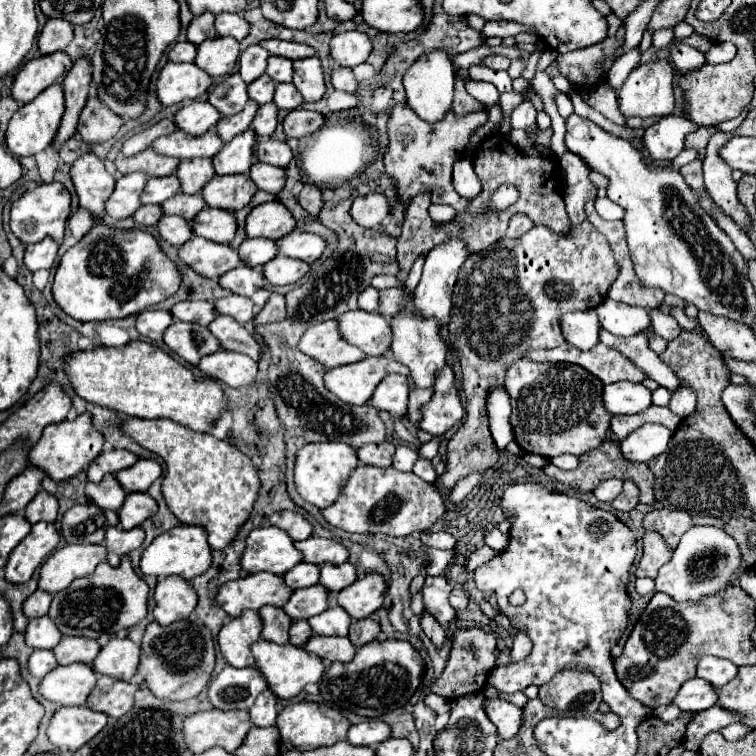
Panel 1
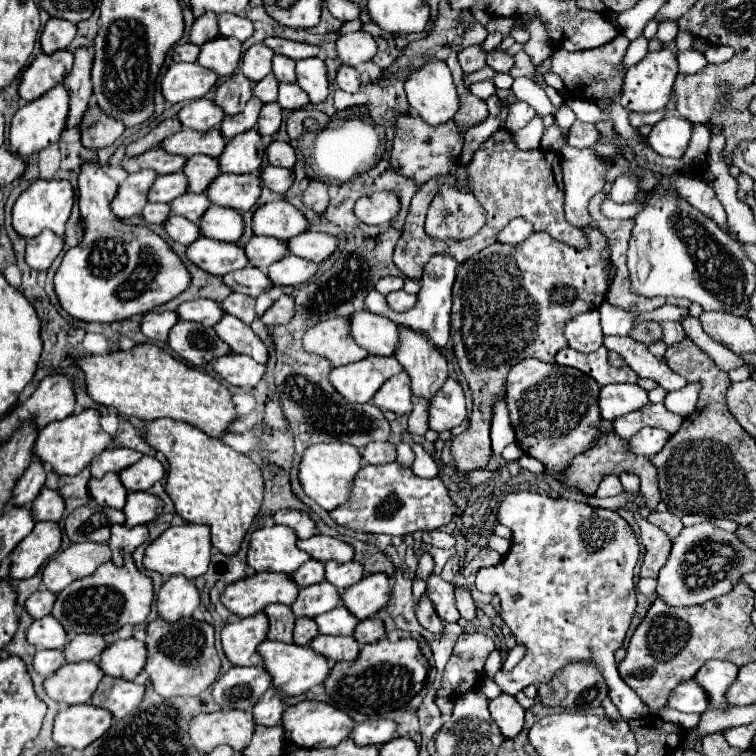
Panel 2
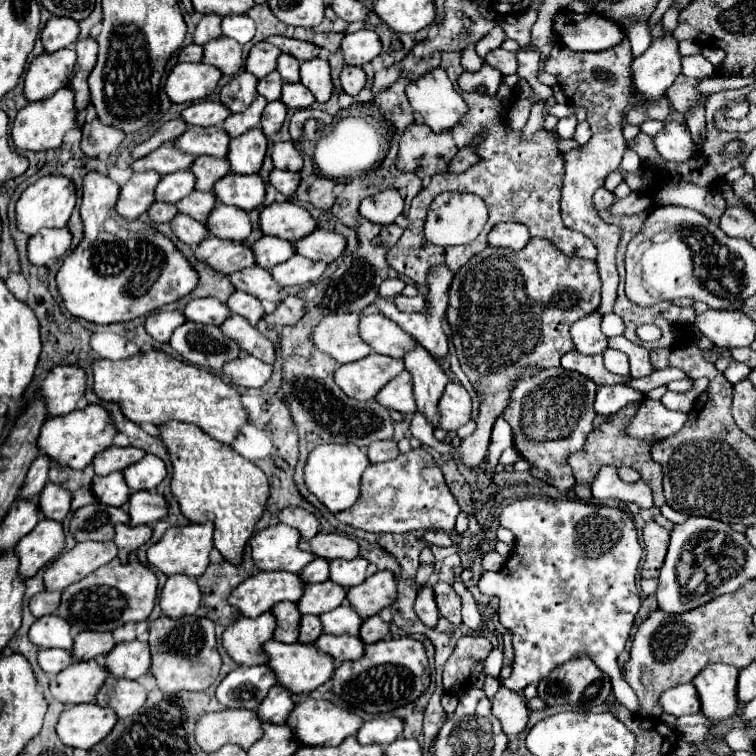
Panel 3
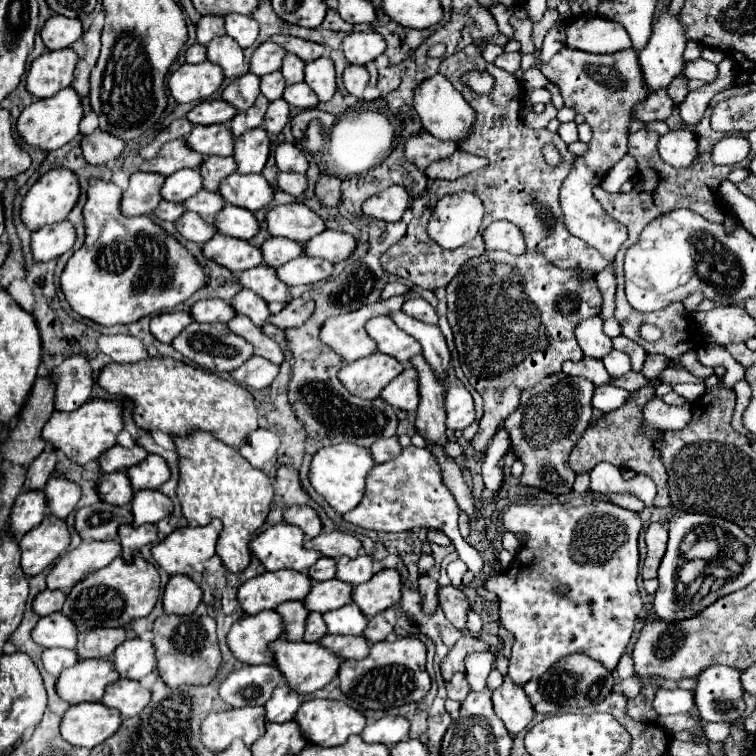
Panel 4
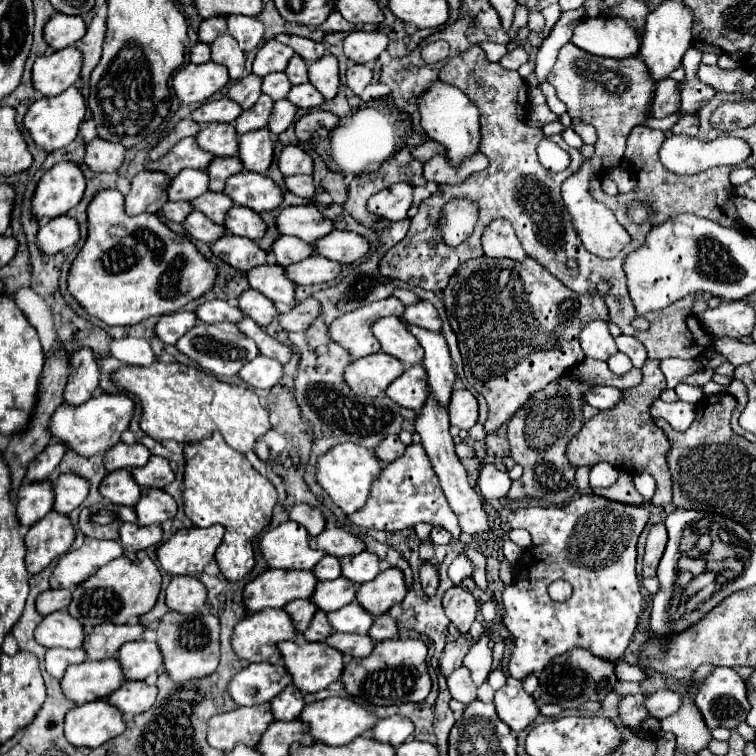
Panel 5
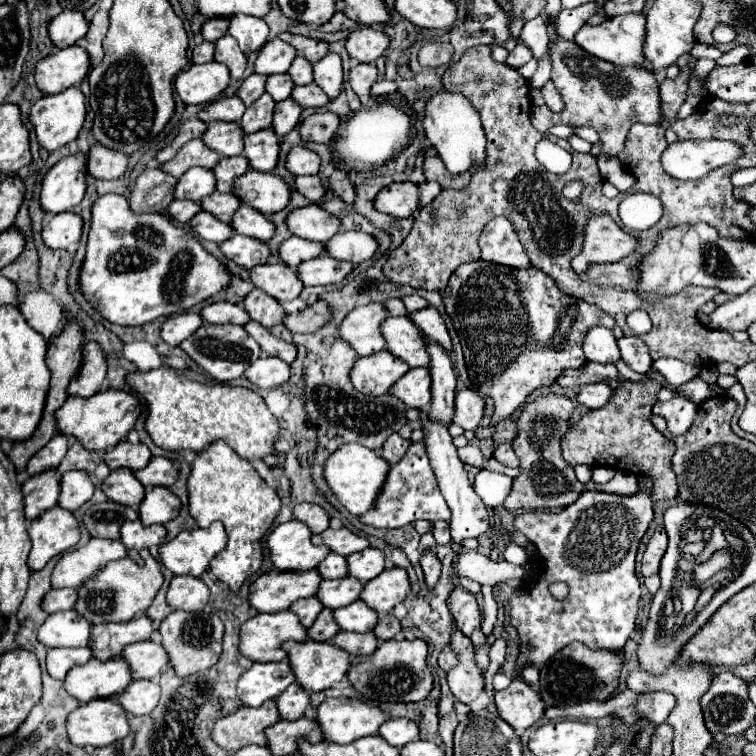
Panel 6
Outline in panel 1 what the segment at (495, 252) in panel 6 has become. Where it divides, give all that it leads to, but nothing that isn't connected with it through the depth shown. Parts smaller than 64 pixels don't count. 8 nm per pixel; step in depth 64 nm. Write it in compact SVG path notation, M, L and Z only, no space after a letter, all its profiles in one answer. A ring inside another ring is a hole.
M514 214L512 218L510 218L510 226L508 226L508 230L506 230L506 238L520 238L524 232L528 232L530 228L532 228L534 224L532 224L532 220L528 218L528 216L524 216L524 214Z

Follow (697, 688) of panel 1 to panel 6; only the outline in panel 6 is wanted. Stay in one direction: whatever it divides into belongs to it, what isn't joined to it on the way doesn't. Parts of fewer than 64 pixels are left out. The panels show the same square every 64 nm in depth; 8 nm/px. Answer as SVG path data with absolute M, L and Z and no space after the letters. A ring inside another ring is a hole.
M646 692L640 694L636 702L640 718L650 718L656 724L662 724L674 706L676 706L676 698L668 692Z

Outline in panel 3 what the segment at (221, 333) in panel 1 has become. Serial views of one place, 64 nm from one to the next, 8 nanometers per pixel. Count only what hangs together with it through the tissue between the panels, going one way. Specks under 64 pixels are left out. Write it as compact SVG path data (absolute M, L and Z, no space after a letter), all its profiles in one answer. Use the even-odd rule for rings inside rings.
M228 316L220 330L224 332L224 336L228 336L230 340L236 340L236 344L240 344L240 350L246 354L256 356L258 360L272 364L274 362L274 346L270 344L270 340L266 340L252 324L248 324L248 320L244 320L242 316Z

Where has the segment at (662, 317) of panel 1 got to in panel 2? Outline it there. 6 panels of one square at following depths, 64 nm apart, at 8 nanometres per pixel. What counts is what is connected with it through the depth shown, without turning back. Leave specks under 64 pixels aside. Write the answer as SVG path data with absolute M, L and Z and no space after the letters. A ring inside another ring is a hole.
M662 320L660 322L662 326L662 332L664 332L664 342L666 344L676 344L676 342L682 342L684 340L684 328L680 326L680 322L668 322L668 320Z

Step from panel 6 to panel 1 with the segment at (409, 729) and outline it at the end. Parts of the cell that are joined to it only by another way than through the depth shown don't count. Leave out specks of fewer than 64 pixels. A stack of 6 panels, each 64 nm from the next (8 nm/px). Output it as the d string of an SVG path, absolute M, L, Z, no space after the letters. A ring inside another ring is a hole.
M366 720L362 724L354 724L346 734L346 740L352 746L370 746L370 748L378 746L388 738L390 738L390 726L380 720Z

